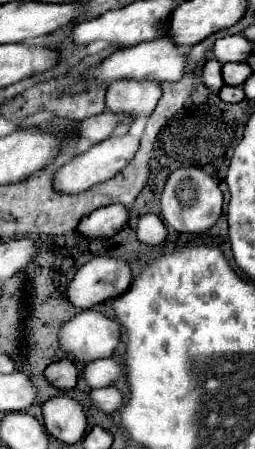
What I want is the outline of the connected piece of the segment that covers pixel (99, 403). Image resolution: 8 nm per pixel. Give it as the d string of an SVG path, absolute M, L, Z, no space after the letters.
M102 387L102 389L92 389L90 391L90 401L96 409L100 409L102 413L112 413L116 409L120 409L122 405L122 393L116 387Z

